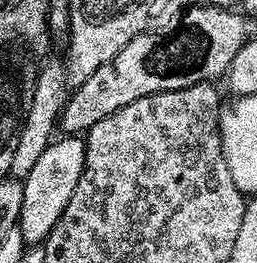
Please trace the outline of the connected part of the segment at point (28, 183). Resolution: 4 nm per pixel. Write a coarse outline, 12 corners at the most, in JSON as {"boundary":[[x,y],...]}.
{"boundary":[[55,138],[24,176],[17,229],[45,244],[84,169],[85,142]]}

